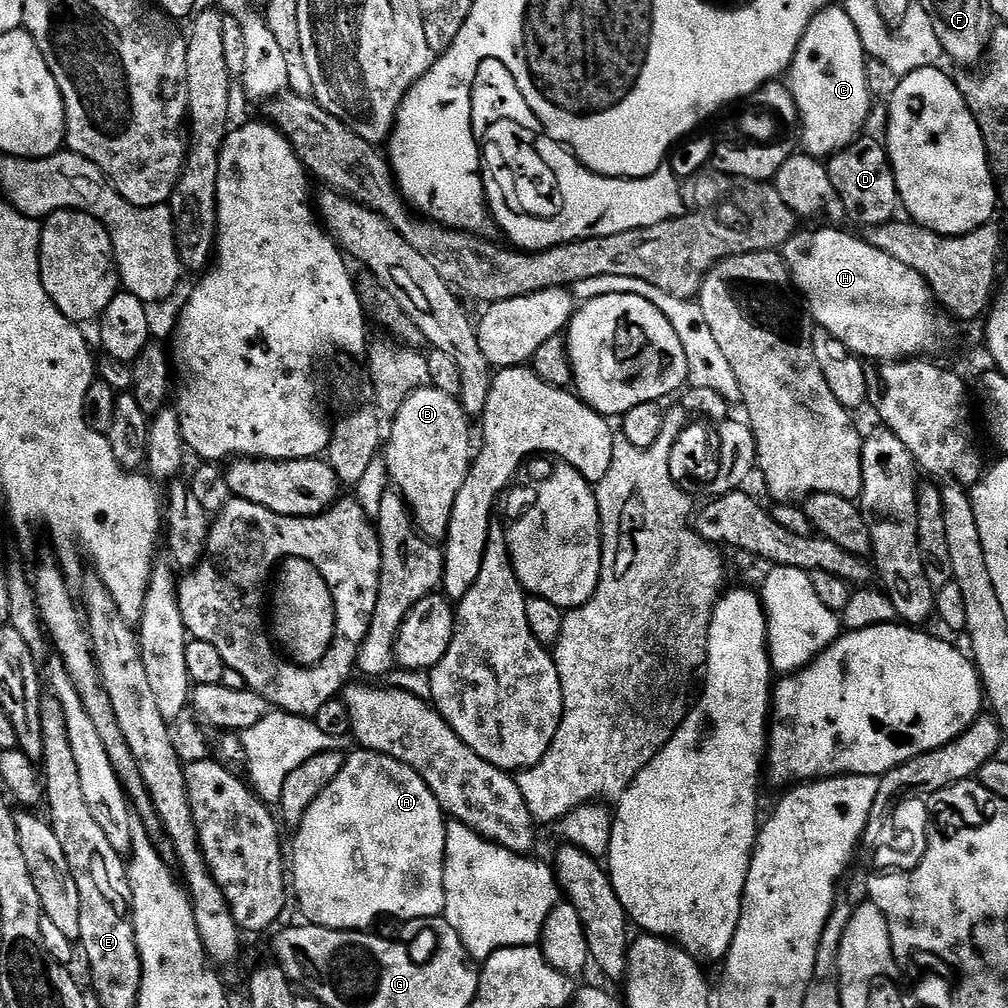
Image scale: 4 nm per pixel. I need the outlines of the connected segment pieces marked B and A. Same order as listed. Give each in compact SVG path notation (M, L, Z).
M429 386L414 389L396 416L391 417L390 424L392 429L386 432L386 447L382 452L382 463L388 479L394 485L395 491L403 496L421 536L433 542L443 542L448 539L450 514L454 510L458 490L462 490L474 459L472 428L468 425L471 424L470 418L464 413L464 407L457 397L442 394L442 390Z
M367 750L353 751L345 759L342 770L310 802L310 806L304 811L300 819L300 825L294 829L296 836L292 840L292 856L290 852L290 888L296 891L296 900L304 911L303 919L309 924L317 924L323 928L346 928L349 930L368 930L373 926L379 916L393 916L399 922L410 920L432 920L439 917L444 911L444 855L446 854L446 813L441 808L438 798L426 786L426 782L410 766L398 762L389 756L383 756L381 752L370 752Z

